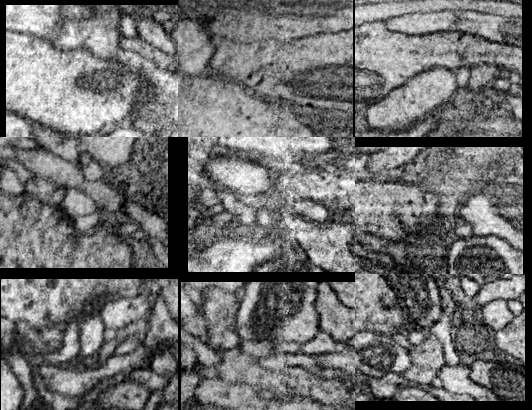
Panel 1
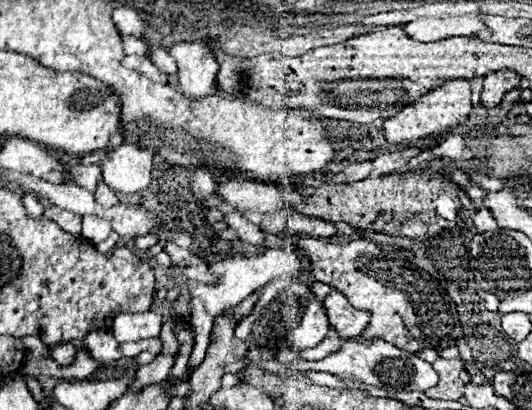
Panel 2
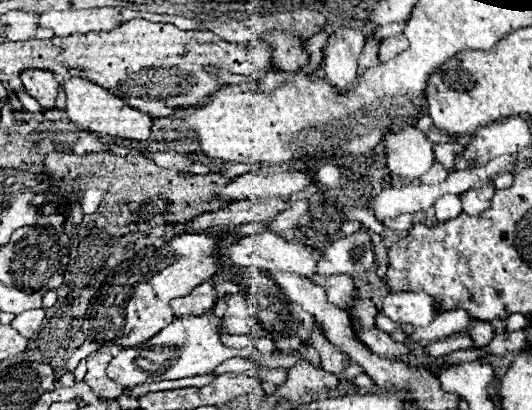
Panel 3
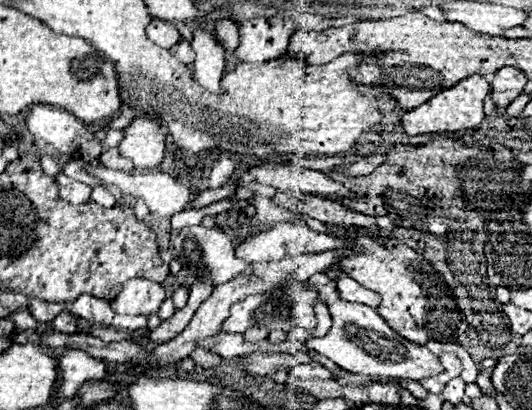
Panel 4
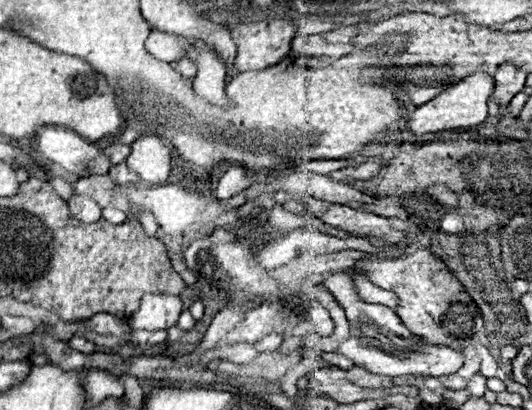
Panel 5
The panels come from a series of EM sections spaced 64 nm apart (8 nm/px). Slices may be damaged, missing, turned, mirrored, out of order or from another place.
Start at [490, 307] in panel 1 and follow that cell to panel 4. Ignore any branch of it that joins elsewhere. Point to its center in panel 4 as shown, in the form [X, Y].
[522, 320]

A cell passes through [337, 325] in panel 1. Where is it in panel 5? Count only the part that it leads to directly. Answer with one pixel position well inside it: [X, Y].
[370, 293]

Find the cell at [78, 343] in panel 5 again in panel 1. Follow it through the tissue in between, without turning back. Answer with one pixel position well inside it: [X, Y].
[54, 336]

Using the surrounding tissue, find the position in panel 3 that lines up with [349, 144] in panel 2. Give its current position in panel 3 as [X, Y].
[188, 133]

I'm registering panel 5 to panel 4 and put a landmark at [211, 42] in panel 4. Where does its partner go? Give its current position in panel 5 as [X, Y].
[211, 52]

